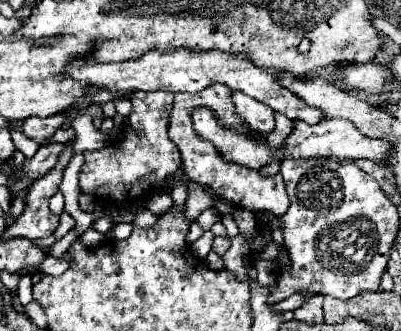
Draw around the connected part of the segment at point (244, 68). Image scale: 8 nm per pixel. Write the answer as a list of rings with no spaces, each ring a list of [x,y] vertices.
[[[150,49],[140,59],[130,59],[122,63],[72,63],[68,65],[68,77],[76,81],[88,81],[96,85],[96,89],[106,89],[110,93],[116,91],[170,91],[170,93],[198,93],[212,83],[224,83],[234,91],[242,91],[248,97],[262,101],[264,105],[272,107],[274,111],[286,115],[288,119],[300,119],[310,125],[324,121],[324,113],[316,107],[308,107],[296,93],[288,91],[280,81],[254,65],[244,53],[220,53],[220,51],[204,51],[194,53],[192,49],[172,49],[170,53],[158,53],[158,49]]]

